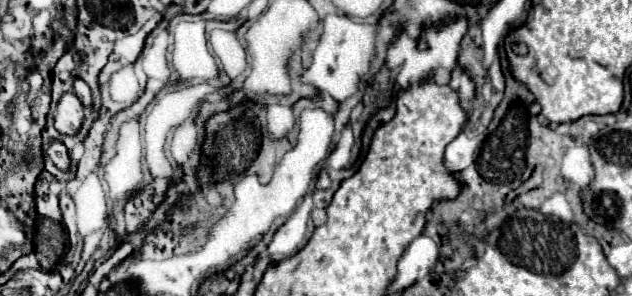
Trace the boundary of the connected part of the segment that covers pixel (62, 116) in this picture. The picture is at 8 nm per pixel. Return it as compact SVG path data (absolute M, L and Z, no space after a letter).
M65 93L57 105L55 129L61 135L75 135L83 125L83 105L75 93Z

